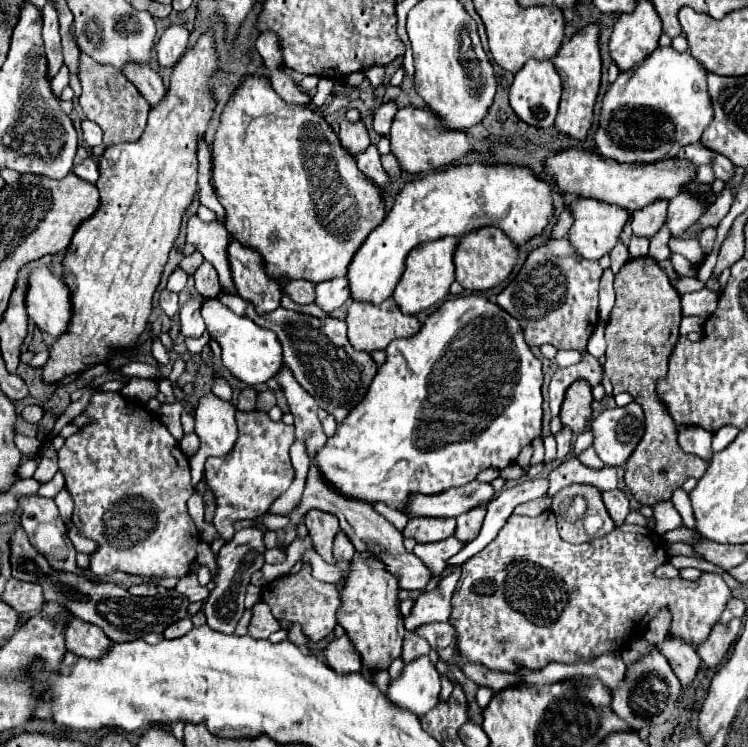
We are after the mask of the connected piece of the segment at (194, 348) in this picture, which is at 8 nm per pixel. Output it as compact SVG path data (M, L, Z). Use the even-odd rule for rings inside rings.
M207 331L196 341L191 341L191 338L185 339L185 344L187 346L187 349L192 354L200 353L203 349L203 347L208 344L210 340L210 335Z

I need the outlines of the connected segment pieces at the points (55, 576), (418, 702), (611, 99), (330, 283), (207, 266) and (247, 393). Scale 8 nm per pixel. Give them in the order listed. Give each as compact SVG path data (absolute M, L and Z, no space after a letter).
M22 528L16 530L16 534L12 536L12 576L40 584L46 602L56 602L72 616L78 616L80 620L102 628L102 632L112 642L126 642L142 638L150 632L164 632L166 626L190 616L188 614L190 600L178 594L176 590L170 590L166 594L156 594L152 598L138 598L124 592L124 588L116 584L96 584L84 578L82 574L72 574L52 568L46 562L46 558L28 542Z
M428 656L408 662L398 678L388 684L388 700L400 708L408 708L422 716L439 702L440 676Z
M656 48L644 62L636 68L620 72L614 84L610 84L608 92L602 100L600 126L594 134L598 152L604 158L612 158L616 162L658 162L664 158L674 158L678 150L686 144L698 142L704 128L712 120L710 94L706 88L706 70L692 58L688 52L680 54L672 48Z
M334 278L334 280L326 280L326 282L316 284L314 304L318 308L322 308L326 314L340 308L348 298L350 298L350 290L348 290L346 278Z
M202 262L198 266L198 270L194 272L194 280L196 280L196 290L202 296L218 296L220 294L218 272L214 270L214 266L210 262Z
M246 386L246 388L240 392L236 406L238 406L238 410L248 412L248 410L254 410L254 408L256 408L256 400L258 400L258 390Z

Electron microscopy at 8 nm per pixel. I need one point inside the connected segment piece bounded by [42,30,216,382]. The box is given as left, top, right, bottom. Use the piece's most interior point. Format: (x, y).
(114, 263)

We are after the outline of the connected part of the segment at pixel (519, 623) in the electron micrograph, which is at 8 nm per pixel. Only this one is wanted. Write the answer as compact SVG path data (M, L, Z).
M550 512L534 518L512 514L498 536L462 566L450 616L450 624L456 628L458 652L470 662L480 662L500 672L514 672L518 666L538 670L550 662L590 662L600 654L624 650L636 636L646 632L648 622L656 618L662 608L668 608L672 616L668 636L698 646L718 622L732 590L722 576L712 572L702 572L696 582L658 578L654 570L666 562L666 542L656 532L638 528L636 524L624 524L606 538L574 546L560 538L556 516Z

